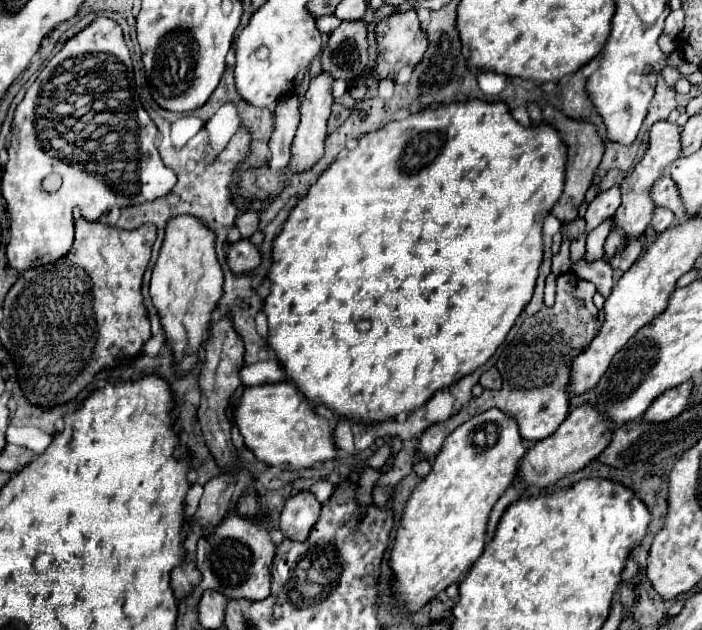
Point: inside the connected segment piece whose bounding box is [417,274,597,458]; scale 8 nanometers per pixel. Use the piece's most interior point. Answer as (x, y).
(535, 366)

